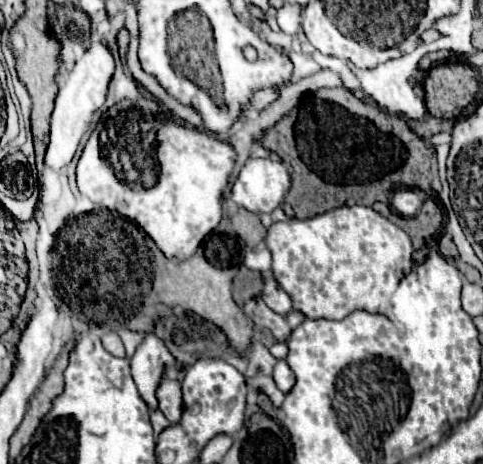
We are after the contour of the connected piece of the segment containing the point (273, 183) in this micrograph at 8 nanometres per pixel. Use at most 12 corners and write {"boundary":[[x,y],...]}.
{"boundary":[[250,159],[232,201],[272,213],[290,191],[282,163]]}

